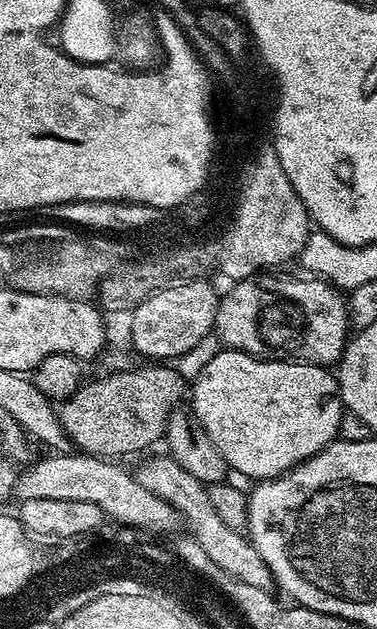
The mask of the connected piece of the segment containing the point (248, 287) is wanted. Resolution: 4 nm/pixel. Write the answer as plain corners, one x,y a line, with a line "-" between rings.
256,272
249,278
234,281
226,294
220,295
212,333
226,350
238,350
266,360
306,362
312,366
332,367
340,363
341,354
351,337
347,298
336,286
316,276
292,278
281,272

